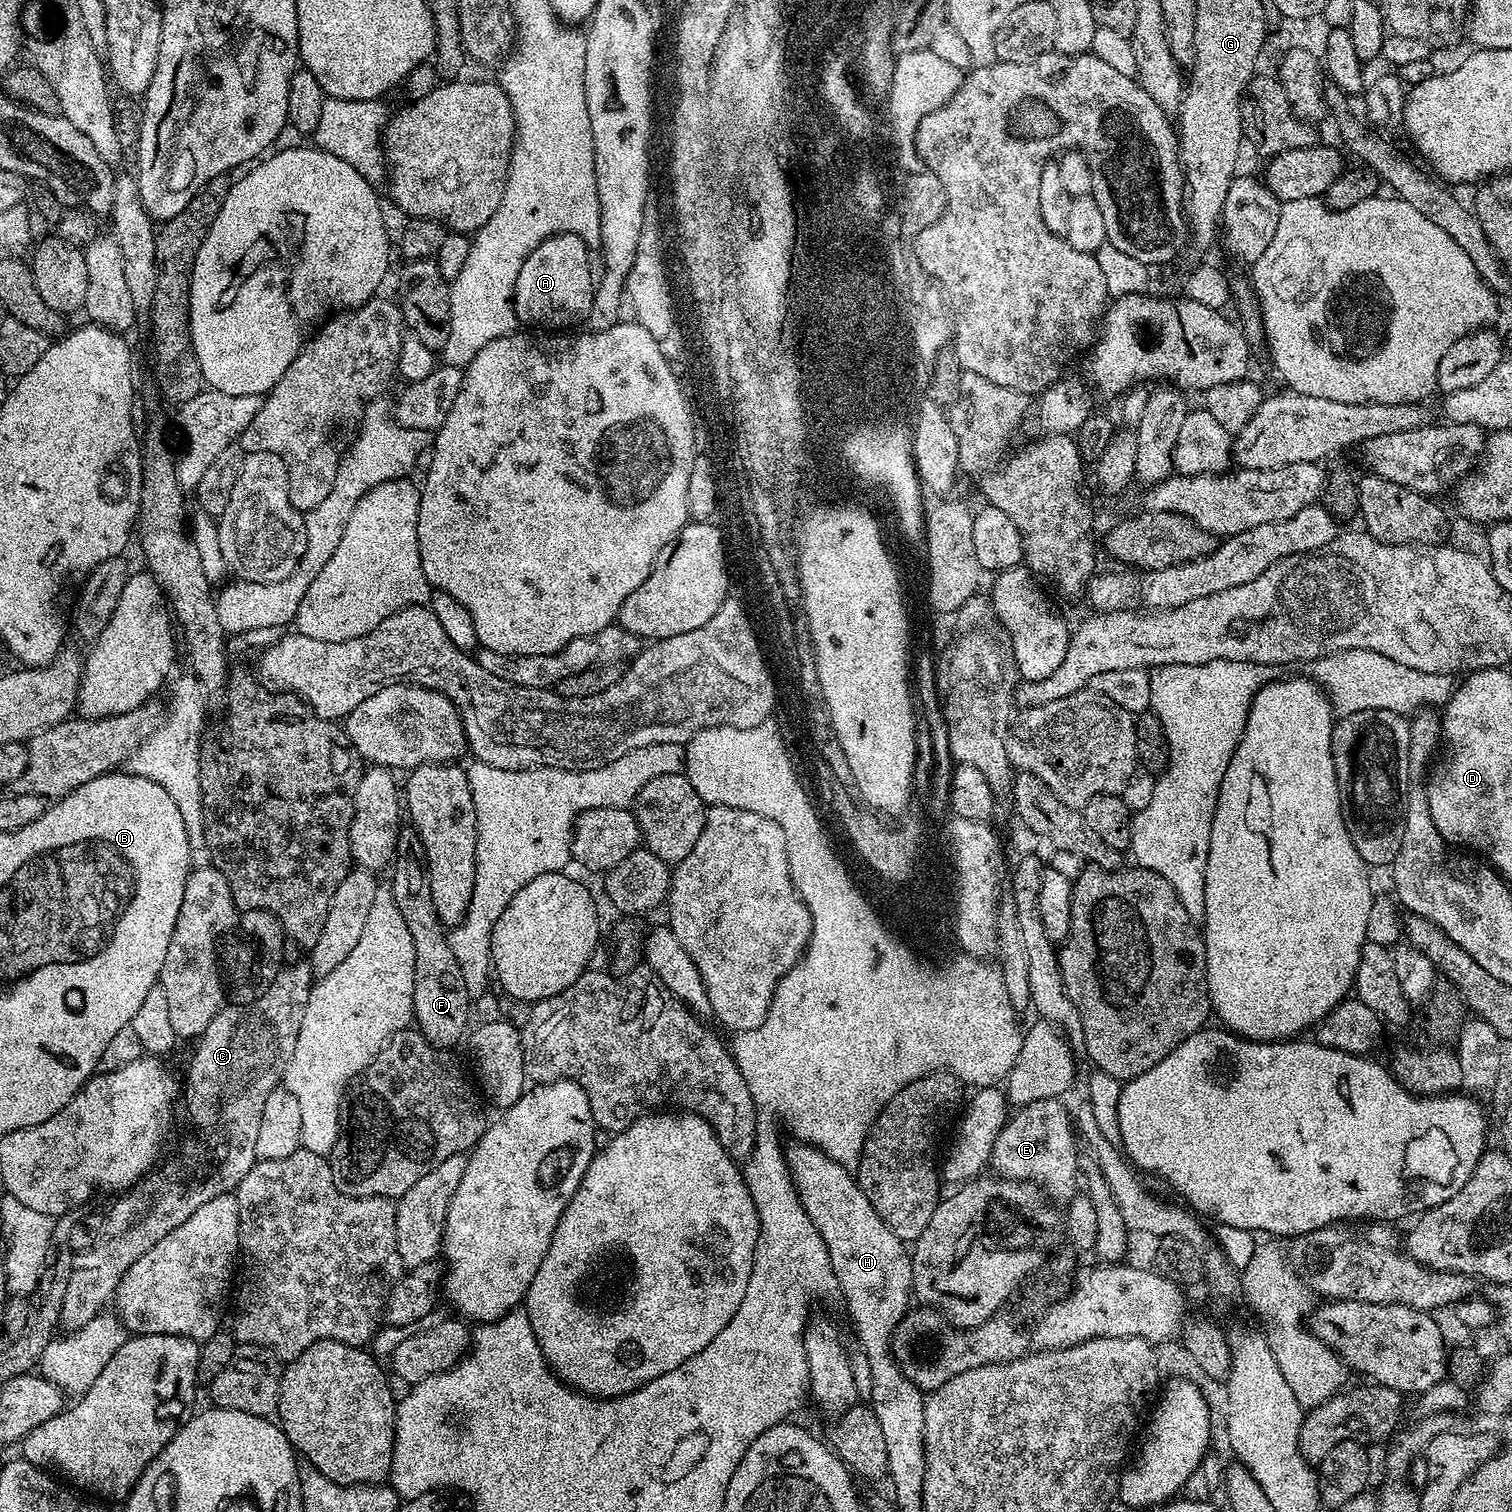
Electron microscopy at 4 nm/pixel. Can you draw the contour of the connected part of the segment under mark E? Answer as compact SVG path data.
M1060 1099L1039 1100L1017 1107L1009 1115L994 1142L990 1168L1006 1180L1031 1180L1040 1185L1049 1197L1068 1198L1077 1191L1081 1153L1076 1153L1078 1133L1066 1106Z

